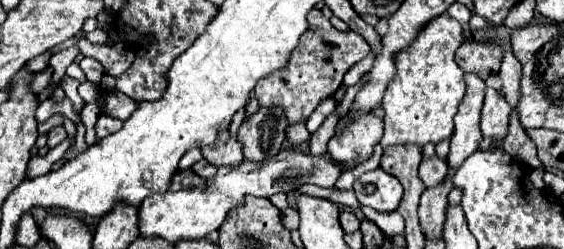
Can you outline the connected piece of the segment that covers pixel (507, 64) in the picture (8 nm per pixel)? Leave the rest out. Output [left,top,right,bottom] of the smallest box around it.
[499,50,521,108]

